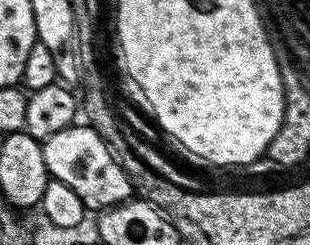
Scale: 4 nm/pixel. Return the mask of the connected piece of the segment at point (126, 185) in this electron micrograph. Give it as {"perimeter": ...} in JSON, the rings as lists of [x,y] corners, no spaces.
{"perimeter":[[[70,125],[62,132],[54,132],[54,136],[43,139],[42,145],[49,175],[55,181],[74,188],[78,200],[82,200],[89,211],[108,210],[133,197],[132,182],[120,166],[119,160],[112,155],[112,149],[91,126]]]}

